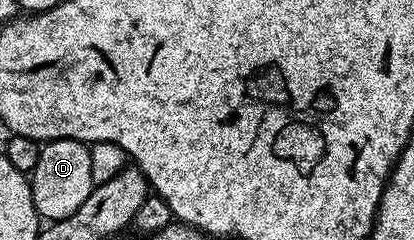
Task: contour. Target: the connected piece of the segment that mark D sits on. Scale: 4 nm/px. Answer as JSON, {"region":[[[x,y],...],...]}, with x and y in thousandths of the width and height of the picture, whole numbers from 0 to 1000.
{"region":[[[145,575],[143,583],[106,596],[99,608],[94,671],[70,729],[70,754],[75,763],[82,858],[97,913],[121,929],[167,913],[191,875],[193,854],[210,833],[232,771],[222,729],[215,608],[179,575]]]}

